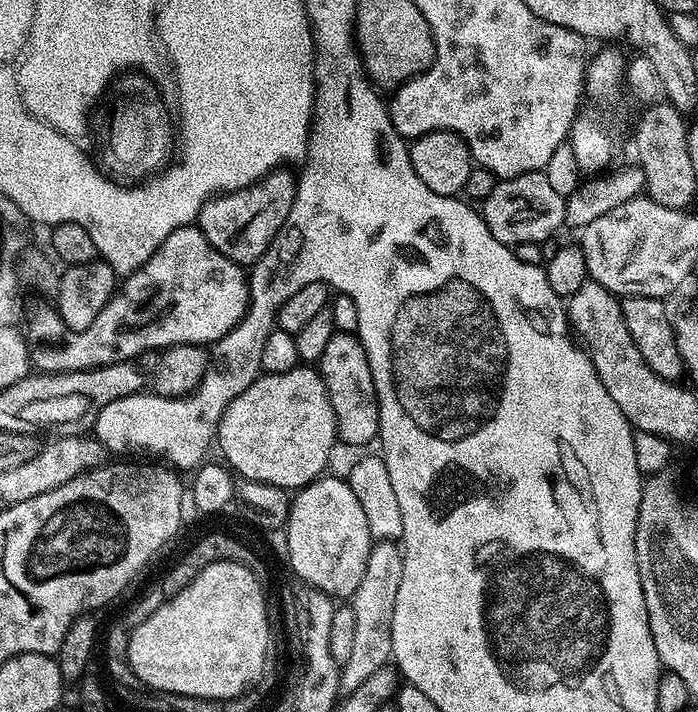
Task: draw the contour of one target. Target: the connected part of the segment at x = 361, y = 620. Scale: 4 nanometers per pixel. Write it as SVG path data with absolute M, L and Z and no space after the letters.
M393 541L373 543L370 558L366 558L366 574L362 574L362 582L358 582L358 590L350 598L350 607L354 610L354 643L350 649L350 658L346 658L340 669L341 693L358 690L358 686L362 686L370 674L389 667L392 660L394 602L398 602L403 561L404 553Z

